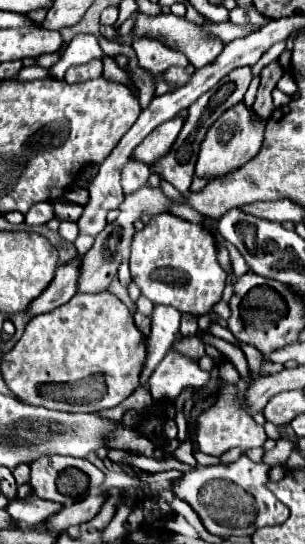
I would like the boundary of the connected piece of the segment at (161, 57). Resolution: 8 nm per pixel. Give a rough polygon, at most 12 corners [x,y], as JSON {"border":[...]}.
{"border":[[152,39],[132,43],[138,65],[160,75],[170,65],[188,67],[184,53]]}

